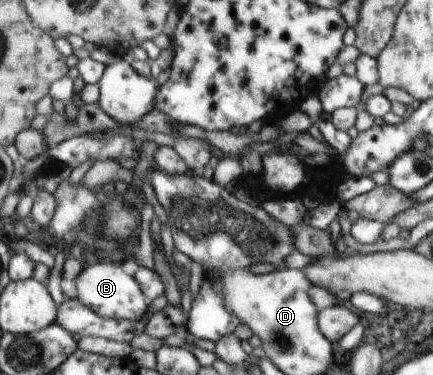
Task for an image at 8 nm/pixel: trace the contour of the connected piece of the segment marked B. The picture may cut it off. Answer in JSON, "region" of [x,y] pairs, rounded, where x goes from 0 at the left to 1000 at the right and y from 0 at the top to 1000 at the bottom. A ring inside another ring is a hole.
{"region":[[[229,693],[199,712],[176,739],[173,763],[178,797],[240,848],[316,853],[342,827],[342,795],[328,779],[326,757],[319,757],[312,733],[291,731],[273,701],[256,693]]]}

